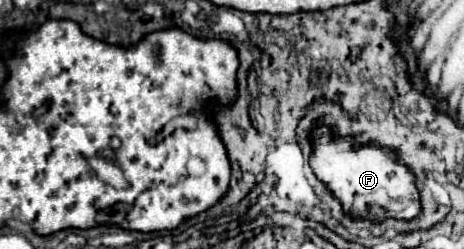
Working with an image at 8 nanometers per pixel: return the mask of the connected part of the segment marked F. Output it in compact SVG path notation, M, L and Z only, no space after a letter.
M318 125L308 135L312 145L310 167L314 175L340 201L346 215L352 219L370 219L384 223L386 219L412 221L420 215L420 193L416 175L410 167L398 161L398 153L380 145L358 145L350 135L334 135L328 125Z

